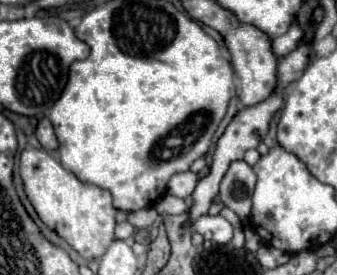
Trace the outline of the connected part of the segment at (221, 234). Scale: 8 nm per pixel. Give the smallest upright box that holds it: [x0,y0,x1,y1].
[194,216,232,246]

